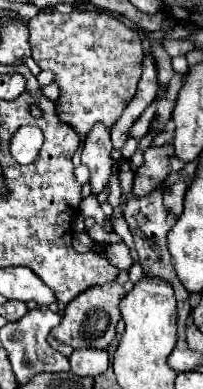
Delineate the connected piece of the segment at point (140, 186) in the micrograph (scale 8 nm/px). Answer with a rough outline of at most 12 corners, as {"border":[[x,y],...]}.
{"border":[[173,144],[147,148],[135,172],[135,196],[147,196],[171,172]]}

